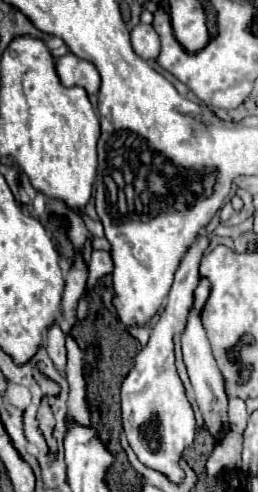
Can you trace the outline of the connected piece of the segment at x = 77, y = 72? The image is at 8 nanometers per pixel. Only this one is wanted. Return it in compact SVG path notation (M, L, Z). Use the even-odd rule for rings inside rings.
M67 53L57 59L57 75L65 87L79 85L89 95L99 91L99 73L93 63L79 59L73 53Z

